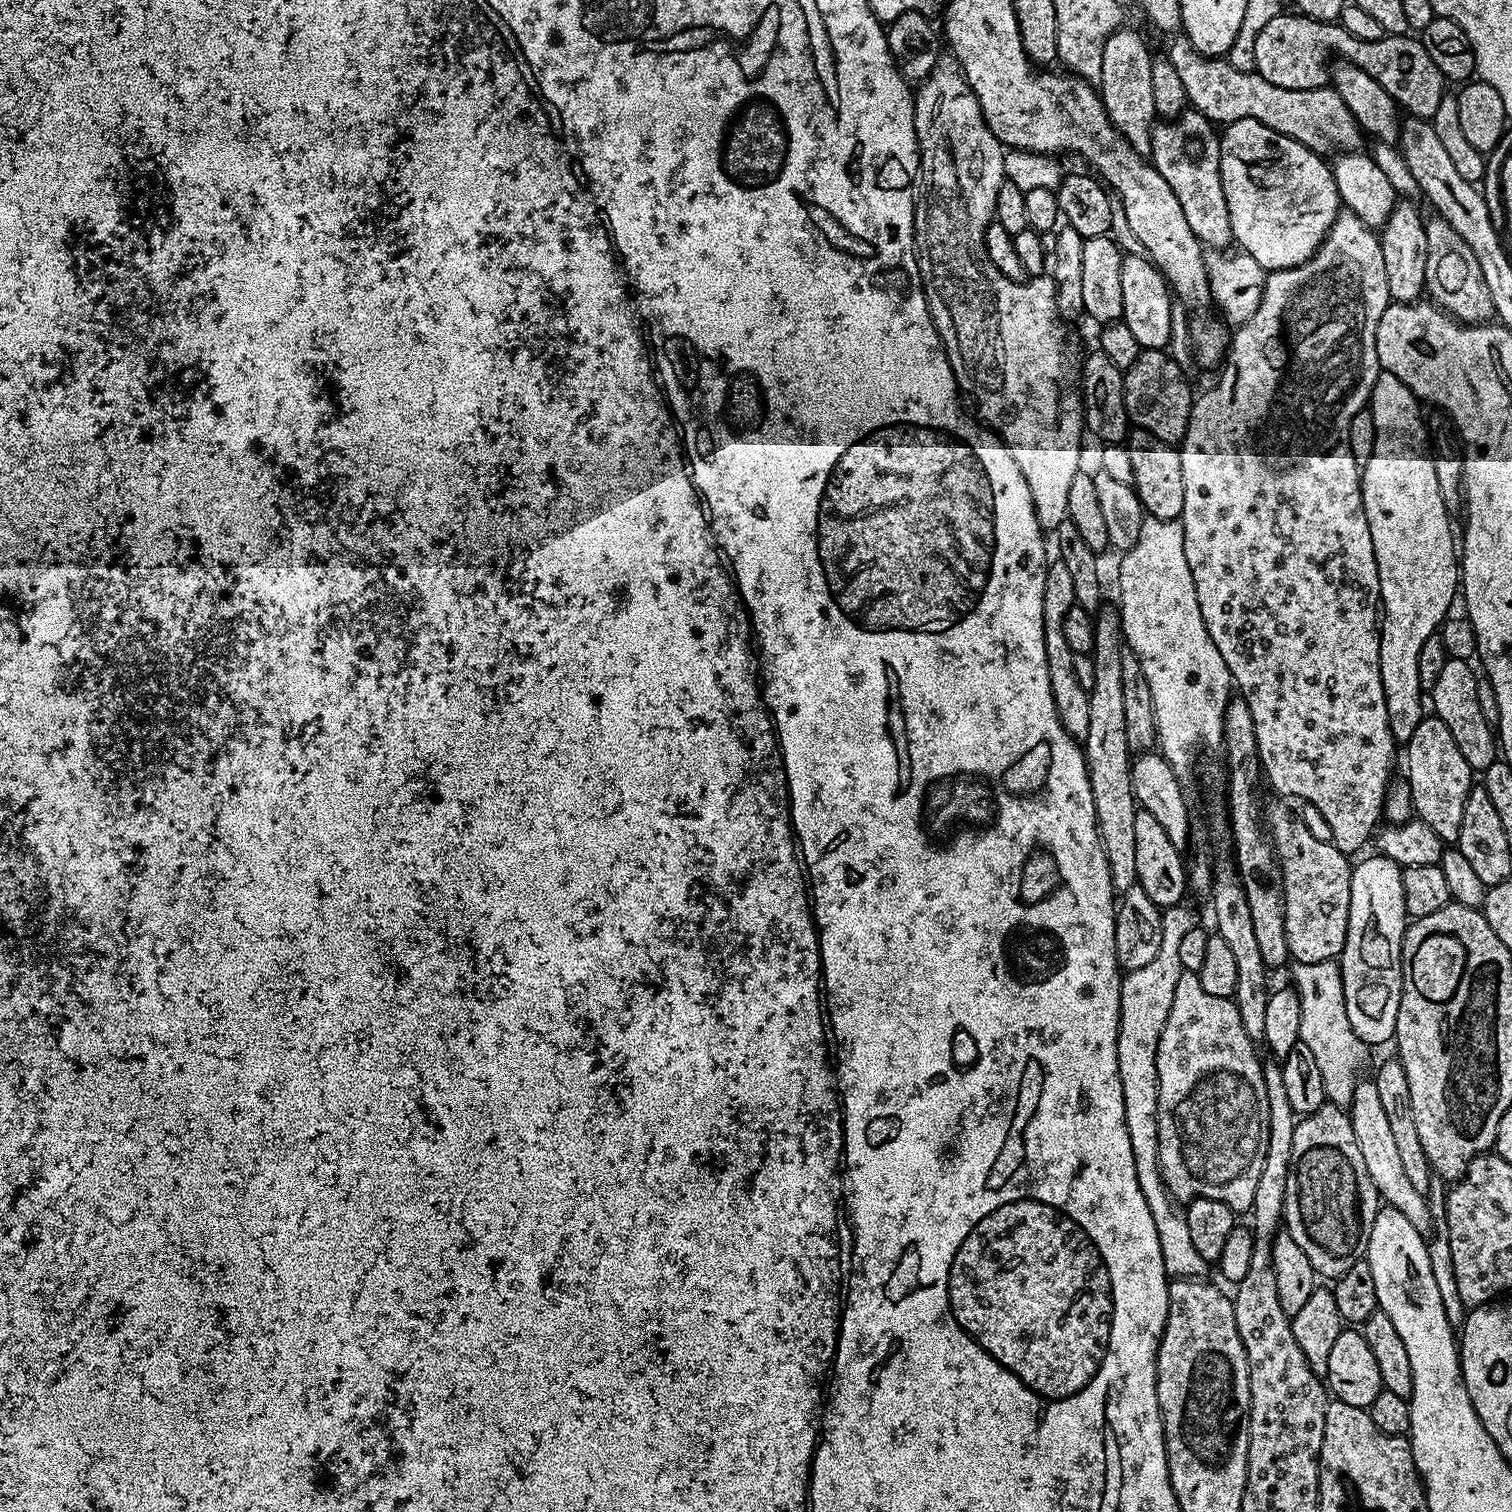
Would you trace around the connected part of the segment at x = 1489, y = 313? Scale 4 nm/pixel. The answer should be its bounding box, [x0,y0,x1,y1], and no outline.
[1424,218,1495,324]

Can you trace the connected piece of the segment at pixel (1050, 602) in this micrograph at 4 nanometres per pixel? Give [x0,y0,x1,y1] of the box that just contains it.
[1042,558,1090,742]

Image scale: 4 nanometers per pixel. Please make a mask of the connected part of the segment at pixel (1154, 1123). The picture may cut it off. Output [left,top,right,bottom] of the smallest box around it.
[1116,902,1209,1280]

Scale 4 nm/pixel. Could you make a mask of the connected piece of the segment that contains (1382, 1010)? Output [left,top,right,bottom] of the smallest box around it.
[1338,854,1406,1045]

